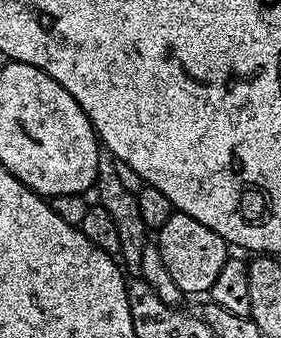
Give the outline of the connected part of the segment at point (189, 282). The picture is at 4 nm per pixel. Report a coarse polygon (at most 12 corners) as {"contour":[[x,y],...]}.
{"contour":[[175,213],[156,244],[183,296],[205,296],[228,244]]}

